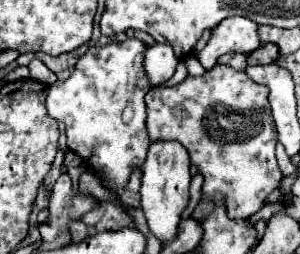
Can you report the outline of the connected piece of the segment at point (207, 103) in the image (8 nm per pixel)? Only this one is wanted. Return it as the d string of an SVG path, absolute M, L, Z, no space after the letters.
M216 65L210 71L206 71L202 77L186 77L182 83L174 87L158 89L154 87L146 95L146 107L148 107L148 137L150 143L156 141L178 141L186 147L190 155L190 163L194 163L204 177L202 185L202 201L194 209L194 219L206 219L216 209L216 193L222 195L226 213L232 221L242 221L252 217L264 207L266 197L280 185L282 173L276 163L276 125L270 113L268 105L268 87L254 83L244 71L234 71L228 65Z

